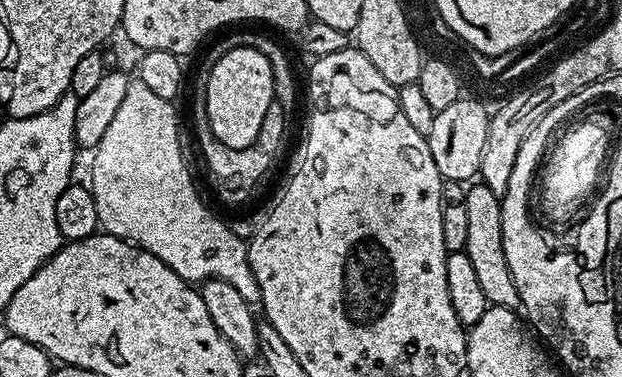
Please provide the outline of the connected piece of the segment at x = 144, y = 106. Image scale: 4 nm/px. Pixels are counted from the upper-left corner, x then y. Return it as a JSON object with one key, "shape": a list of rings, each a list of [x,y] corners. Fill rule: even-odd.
{"shape":[[[138,82],[128,83],[127,93],[125,94],[125,102],[121,102],[121,107],[117,110],[117,114],[113,117],[109,130],[105,130],[105,138],[101,138],[101,142],[94,148],[91,160],[91,180],[89,179],[89,187],[93,198],[97,202],[97,214],[102,231],[109,236],[117,236],[121,240],[128,241],[135,245],[136,249],[153,254],[157,258],[161,258],[161,262],[165,262],[165,266],[169,266],[169,270],[177,273],[182,280],[188,282],[202,282],[204,280],[224,280],[229,282],[229,286],[233,286],[233,290],[237,290],[237,294],[241,294],[241,298],[245,298],[245,302],[249,302],[255,306],[259,304],[261,298],[261,290],[257,286],[257,282],[253,278],[253,270],[249,266],[249,258],[247,257],[248,241],[242,240],[236,234],[233,234],[230,223],[218,220],[209,209],[203,205],[203,200],[199,197],[199,192],[195,189],[195,184],[191,181],[191,172],[187,169],[187,164],[183,161],[183,148],[179,145],[179,120],[175,117],[176,105],[165,98],[157,98],[157,94],[153,94],[153,90],[149,90],[149,86]]]}

